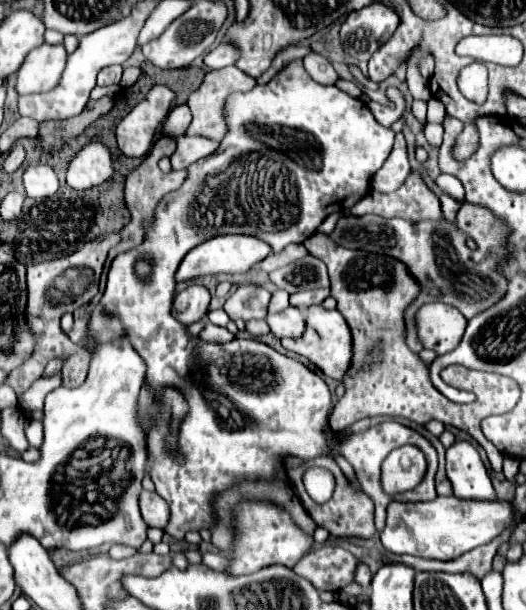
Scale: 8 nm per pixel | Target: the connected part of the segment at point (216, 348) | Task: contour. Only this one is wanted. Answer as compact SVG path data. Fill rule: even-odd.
M293 61L293 65L289 65L289 69L285 69L285 73L277 75L273 81L269 81L267 85L257 85L257 89L251 89L249 93L233 93L233 97L229 97L229 133L225 135L225 139L221 141L221 149L217 149L217 153L209 155L209 157L203 157L199 159L197 163L191 165L189 169L189 177L187 181L183 183L181 189L169 193L169 197L165 197L161 201L161 205L157 207L157 213L155 213L155 223L147 229L147 237L145 237L145 243L141 243L139 247L127 251L127 253L121 253L115 257L115 261L111 263L111 269L109 269L109 275L107 275L107 287L105 287L105 293L99 301L99 305L95 305L95 309L89 313L89 323L87 323L87 335L91 337L91 343L85 347L89 353L93 353L97 349L97 345L101 343L109 343L111 337L121 337L121 335L127 335L133 349L141 355L141 359L145 361L147 365L147 389L149 393L155 397L155 415L151 417L151 429L149 429L149 443L147 443L147 451L149 451L149 457L151 457L151 481L155 483L155 489L157 493L169 503L171 507L171 521L169 521L169 529L165 533L169 533L171 537L175 539L183 539L183 535L187 531L199 531L201 527L209 527L211 525L211 497L215 491L223 491L223 489L229 489L235 485L237 479L245 477L245 479L255 479L255 477L271 477L273 475L273 469L275 469L275 463L281 463L285 455L297 455L301 459L313 459L313 457L319 457L319 455L327 455L329 449L327 449L327 443L325 443L325 429L327 429L327 415L329 415L329 409L331 409L331 391L329 387L325 385L325 381L313 373L309 367L305 367L303 363L295 361L295 359L289 359L281 353L277 353L275 349L271 349L267 343L263 341L255 341L255 339L233 339L231 343L207 343L207 341L201 341L197 335L191 335L189 329L185 325L181 325L173 313L171 313L171 303L173 303L173 295L175 295L175 273L177 273L177 267L181 263L181 259L199 243L215 237L215 235L223 235L223 233L245 233L245 235L253 235L253 237L259 237L263 239L265 243L271 245L271 249L275 253L279 253L283 247L287 247L289 243L303 243L307 237L311 237L317 227L321 225L321 221L335 213L335 211L349 211L351 205L355 205L367 191L369 191L369 183L371 183L371 177L381 169L381 165L385 163L387 155L391 153L391 147L393 147L393 131L391 129L385 129L381 127L375 117L371 115L369 107L365 101L361 99L355 99L355 97L349 97L347 93L339 91L335 85L319 85L317 81L313 81L307 71L303 69L303 63L301 61ZM279 165L289 173L289 175L279 175ZM237 355L251 355L253 361L255 361L255 355L259 355L259 383L251 383L251 385L239 385L241 383L241 375L247 377L245 369L241 371L239 367L235 367L233 371L233 359ZM165 389L177 389L185 401L187 401L187 413L185 417L181 419L179 423L179 431L177 431L177 447L175 451L171 451L169 447L169 441L167 441L167 435L169 435L169 425L171 425L171 419L173 419L173 413L167 405L163 405L161 401L161 395Z

